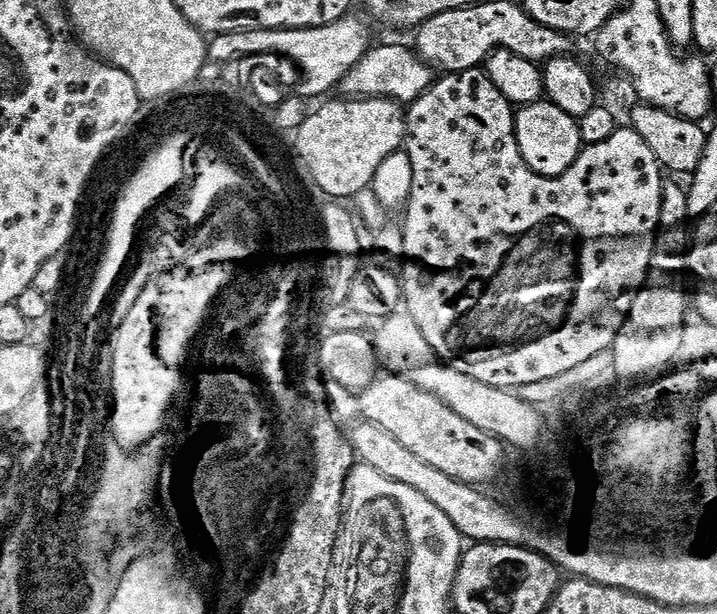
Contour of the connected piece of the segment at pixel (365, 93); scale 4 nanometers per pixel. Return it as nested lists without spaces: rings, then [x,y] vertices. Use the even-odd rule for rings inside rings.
[[[380,44],[369,47],[358,63],[350,66],[350,74],[338,85],[341,97],[350,100],[394,100],[401,106],[410,106],[434,83],[434,69],[411,47],[404,44]]]

